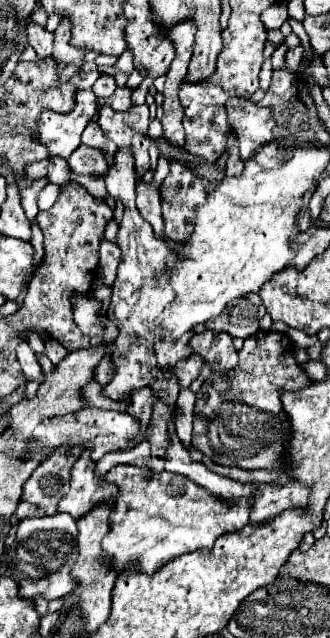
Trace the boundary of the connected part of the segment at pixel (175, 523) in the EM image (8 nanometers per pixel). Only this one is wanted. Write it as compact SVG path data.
M117 465L105 475L107 483L113 483L119 487L113 503L113 511L109 515L109 533L101 541L103 559L109 569L113 569L117 575L121 571L141 571L141 573L155 573L159 567L167 565L169 561L197 551L197 549L211 549L215 539L229 531L239 531L243 525L247 525L247 509L249 503L245 499L239 499L235 507L227 507L219 503L219 499L213 499L213 495L207 495L201 487L195 487L189 479L177 473L151 473L145 465Z

